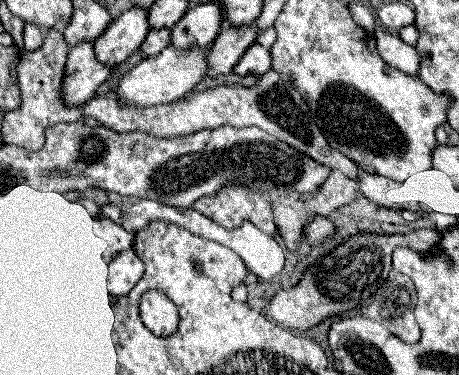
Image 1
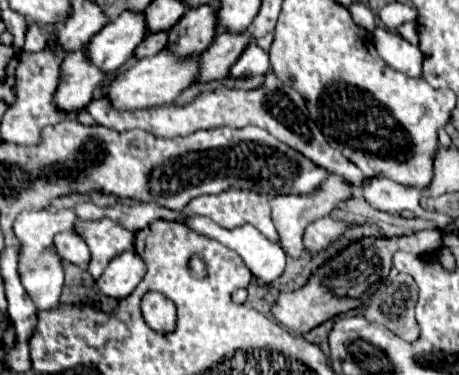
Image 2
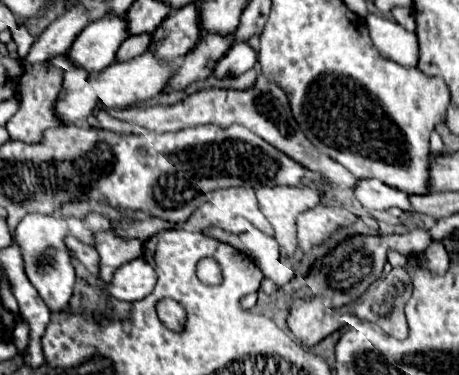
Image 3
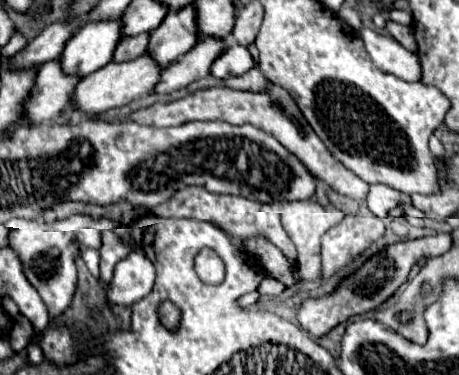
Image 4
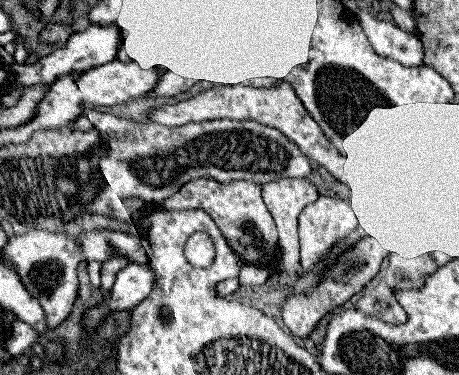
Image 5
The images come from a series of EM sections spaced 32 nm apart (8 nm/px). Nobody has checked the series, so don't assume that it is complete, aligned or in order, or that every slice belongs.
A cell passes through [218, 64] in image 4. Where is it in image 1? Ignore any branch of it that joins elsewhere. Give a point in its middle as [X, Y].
[257, 61]

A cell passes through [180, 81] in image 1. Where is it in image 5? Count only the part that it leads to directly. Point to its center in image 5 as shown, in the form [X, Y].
[118, 83]

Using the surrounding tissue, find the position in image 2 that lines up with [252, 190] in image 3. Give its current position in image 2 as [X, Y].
[265, 198]

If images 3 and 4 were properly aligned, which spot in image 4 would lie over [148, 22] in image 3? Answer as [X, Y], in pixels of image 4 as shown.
[150, 19]

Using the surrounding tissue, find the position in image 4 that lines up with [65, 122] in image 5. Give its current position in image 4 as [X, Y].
[46, 118]

